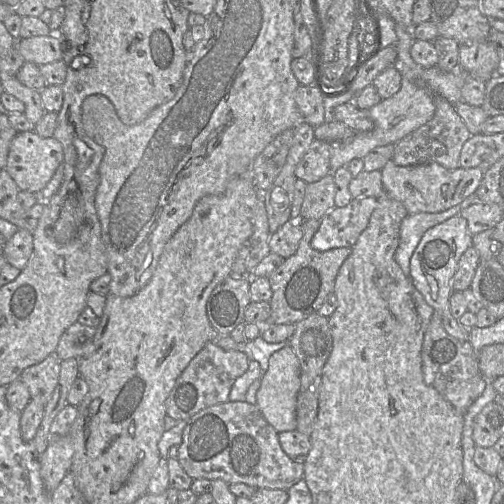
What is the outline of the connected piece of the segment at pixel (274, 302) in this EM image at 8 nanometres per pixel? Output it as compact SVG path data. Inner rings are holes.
M302 219L303 237L299 243L296 253L286 259L274 270L268 280L272 289L272 297L269 301L271 306L271 314L266 324L296 324L299 321L307 318L311 314L317 313L324 303L328 294L333 293L335 280L340 267L352 252L351 247L334 248L327 251L318 251L311 246L311 241L320 227L318 219Z

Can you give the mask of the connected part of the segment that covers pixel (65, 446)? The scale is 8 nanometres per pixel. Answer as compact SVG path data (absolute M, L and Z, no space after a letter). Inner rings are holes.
M70 435L53 439L39 457L40 473L47 494L59 486L72 465L74 447Z

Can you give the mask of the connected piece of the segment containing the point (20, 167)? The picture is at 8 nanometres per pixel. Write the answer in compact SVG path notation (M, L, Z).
M34 130L17 132L11 141L5 170L19 190L41 192L64 161L63 147L54 137L42 137Z

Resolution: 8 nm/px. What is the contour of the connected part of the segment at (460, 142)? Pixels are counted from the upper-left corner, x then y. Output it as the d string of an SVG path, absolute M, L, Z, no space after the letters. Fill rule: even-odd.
M435 97L435 113L431 120L395 143L393 162L398 166L438 163L447 169L460 166L460 153L471 133L457 113L455 105L443 97Z

